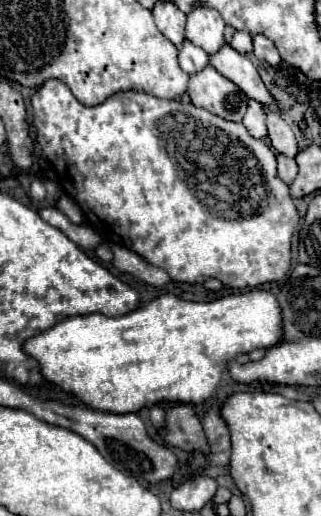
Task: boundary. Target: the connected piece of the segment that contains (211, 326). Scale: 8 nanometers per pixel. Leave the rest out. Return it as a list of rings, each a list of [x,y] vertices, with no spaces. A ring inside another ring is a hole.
[[[265,289],[233,293],[209,303],[183,301],[171,293],[165,293],[125,317],[91,313],[85,317],[69,317],[65,321],[59,321],[57,325],[53,325],[53,329],[31,337],[25,343],[25,351],[39,361],[43,377],[65,393],[79,397],[83,403],[99,411],[131,413],[161,401],[201,403],[209,399],[227,373],[227,363],[233,361],[239,353],[269,349],[283,341],[281,325],[281,305],[277,297]]]

